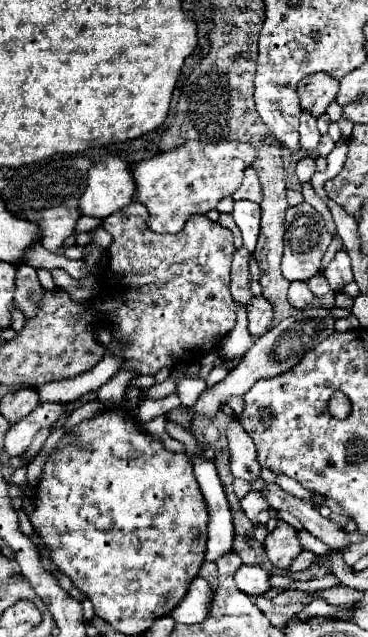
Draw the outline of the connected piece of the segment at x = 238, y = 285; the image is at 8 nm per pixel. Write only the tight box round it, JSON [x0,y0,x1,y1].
[231,247,253,307]

